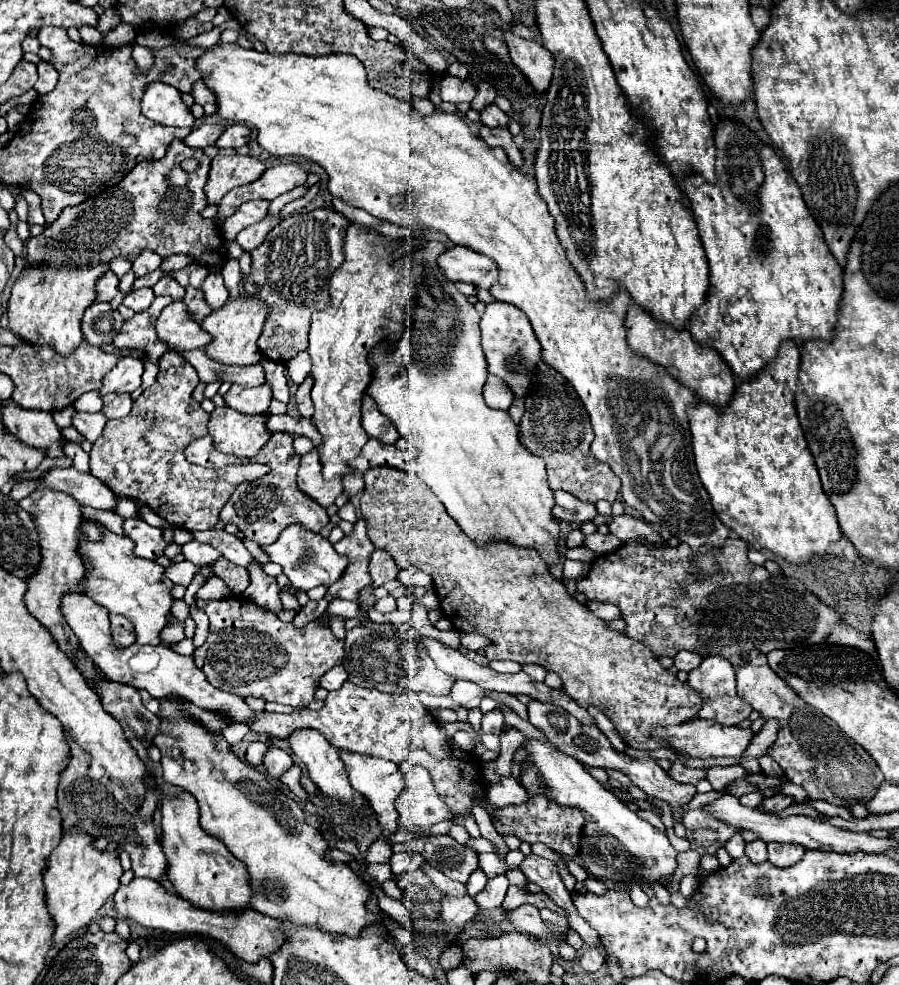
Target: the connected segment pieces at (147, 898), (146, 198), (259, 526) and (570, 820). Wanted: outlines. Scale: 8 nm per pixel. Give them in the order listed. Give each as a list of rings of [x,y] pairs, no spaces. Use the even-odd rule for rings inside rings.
[[[133,878],[127,886],[121,886],[113,898],[113,910],[119,918],[133,920],[147,928],[217,940],[219,944],[227,946],[235,956],[245,958],[247,962],[257,962],[263,956],[271,956],[283,944],[283,934],[279,932],[279,924],[275,918],[267,918],[255,910],[245,910],[241,916],[211,914],[207,910],[191,906],[189,902],[185,902],[185,898],[169,894],[159,882],[151,878]]]
[[[175,140],[161,160],[139,162],[119,184],[77,206],[67,206],[55,222],[45,224],[39,236],[31,236],[25,242],[25,266],[99,266],[109,264],[113,258],[135,260],[139,252],[149,248],[161,258],[185,254],[201,266],[221,268],[227,260],[221,226],[213,218],[201,216],[201,210],[207,206],[203,188],[209,168],[211,158],[203,150],[187,148],[181,140]],[[185,158],[197,158],[203,164],[187,174],[179,166]],[[175,180],[185,180],[185,184]]]
[[[285,432],[273,434],[269,442],[259,450],[259,454],[249,460],[249,462],[259,462],[269,466],[269,474],[263,478],[251,480],[251,482],[241,482],[235,492],[231,494],[229,502],[223,506],[219,518],[225,524],[235,524],[249,540],[257,542],[259,546],[271,544],[279,538],[279,534],[291,526],[291,524],[301,524],[303,528],[311,532],[319,532],[323,526],[329,524],[329,516],[325,508],[321,508],[317,502],[313,502],[307,494],[303,494],[297,488],[295,474],[299,466],[299,456],[293,450],[293,438]]]
[[[529,770],[529,772],[521,774],[521,784],[529,792],[529,802],[519,804],[519,806],[507,806],[507,808],[491,814],[495,824],[503,824],[503,826],[497,826],[497,830],[501,830],[501,834],[513,834],[513,836],[517,836],[517,838],[521,838],[523,842],[529,842],[529,844],[543,842],[561,856],[569,856],[569,858],[575,856],[577,850],[579,850],[581,828],[583,828],[583,822],[585,822],[581,810],[563,808],[563,806],[555,804],[553,800],[549,800],[541,790],[541,782],[539,782],[535,770]]]

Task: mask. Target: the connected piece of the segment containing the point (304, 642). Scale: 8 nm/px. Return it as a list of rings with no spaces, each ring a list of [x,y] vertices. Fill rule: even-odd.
[[[245,598],[199,600],[209,616],[209,638],[195,650],[195,664],[205,672],[209,684],[219,690],[245,696],[257,696],[267,702],[307,706],[313,700],[319,678],[343,662],[343,642],[335,640],[329,626],[309,622],[303,630],[285,624],[271,614],[247,602]]]

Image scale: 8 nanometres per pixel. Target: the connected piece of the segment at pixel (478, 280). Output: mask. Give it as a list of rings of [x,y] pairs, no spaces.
[[[463,246],[447,248],[447,252],[437,258],[437,264],[451,282],[469,282],[477,288],[491,288],[499,276],[499,268],[491,258]]]

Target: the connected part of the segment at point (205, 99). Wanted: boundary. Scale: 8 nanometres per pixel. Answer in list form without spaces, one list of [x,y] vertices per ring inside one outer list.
[[[199,80],[199,82],[195,82],[195,86],[193,86],[193,98],[195,98],[195,102],[197,104],[201,104],[203,108],[205,108],[205,114],[215,114],[215,110],[217,110],[217,102],[215,102],[215,96],[213,96],[213,92],[205,86],[205,82],[203,80]]]

